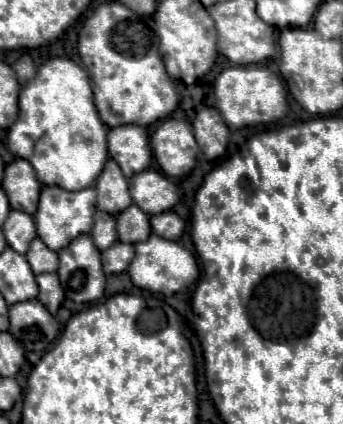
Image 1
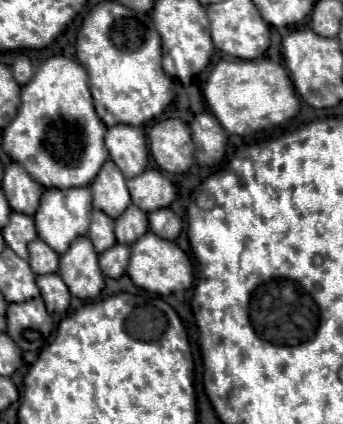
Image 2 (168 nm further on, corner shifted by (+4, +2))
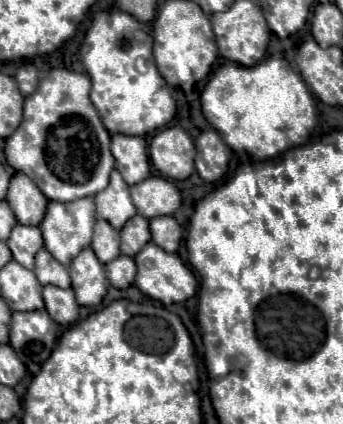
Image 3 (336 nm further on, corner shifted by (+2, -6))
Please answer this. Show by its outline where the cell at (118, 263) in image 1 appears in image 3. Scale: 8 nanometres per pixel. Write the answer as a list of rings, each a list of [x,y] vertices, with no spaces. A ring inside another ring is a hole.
[[[118,256],[116,260],[108,262],[104,268],[106,268],[108,280],[110,280],[110,284],[114,288],[124,290],[124,288],[134,284],[134,272],[136,272],[136,268],[134,268],[134,260],[130,256]]]

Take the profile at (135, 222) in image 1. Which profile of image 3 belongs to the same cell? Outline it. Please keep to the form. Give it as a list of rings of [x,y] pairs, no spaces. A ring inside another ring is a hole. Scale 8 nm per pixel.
[[[136,214],[134,218],[130,218],[124,228],[120,230],[122,236],[122,244],[120,250],[126,256],[136,256],[148,242],[150,242],[150,228],[148,228],[148,218]]]

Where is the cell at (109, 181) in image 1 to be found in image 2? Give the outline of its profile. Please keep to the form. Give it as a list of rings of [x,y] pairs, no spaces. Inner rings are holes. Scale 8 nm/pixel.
[[[112,160],[104,162],[100,174],[90,184],[90,190],[94,198],[94,208],[102,210],[110,218],[120,216],[120,212],[124,212],[124,208],[128,208],[130,204],[126,178]]]

